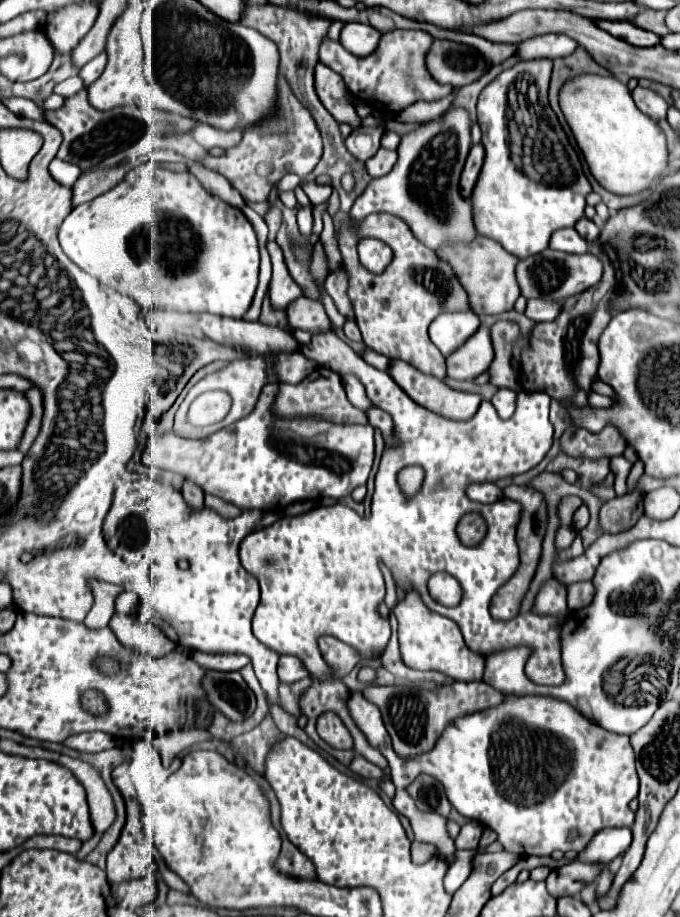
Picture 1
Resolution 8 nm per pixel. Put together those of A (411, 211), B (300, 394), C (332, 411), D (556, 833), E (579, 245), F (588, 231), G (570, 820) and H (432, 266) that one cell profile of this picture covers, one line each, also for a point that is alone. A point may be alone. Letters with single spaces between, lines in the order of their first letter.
A
B C
D G
E
F
H

